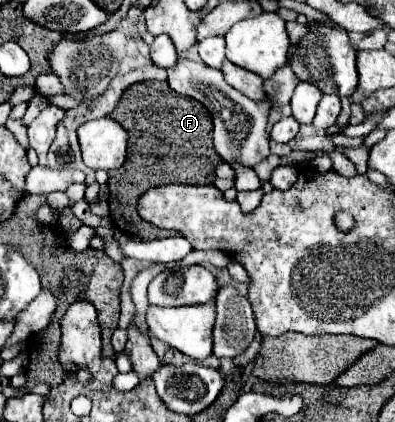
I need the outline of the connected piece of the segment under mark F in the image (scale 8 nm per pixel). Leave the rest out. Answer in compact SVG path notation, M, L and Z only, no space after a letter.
M148 80L148 82L138 82L138 84L132 84L130 88L126 88L118 106L110 114L110 118L116 120L128 132L126 162L124 162L124 166L120 166L120 170L108 172L108 188L110 188L108 206L110 206L110 218L112 218L114 226L122 232L142 236L142 240L158 240L158 238L176 236L176 232L160 230L160 228L152 226L150 222L142 220L136 214L136 204L138 204L138 198L148 188L154 188L160 184L170 184L170 182L214 184L214 180L216 180L214 170L222 162L222 158L218 156L218 152L214 150L214 144L212 144L212 116L210 116L210 112L194 98L184 98L180 94L172 94L172 90L166 82Z

